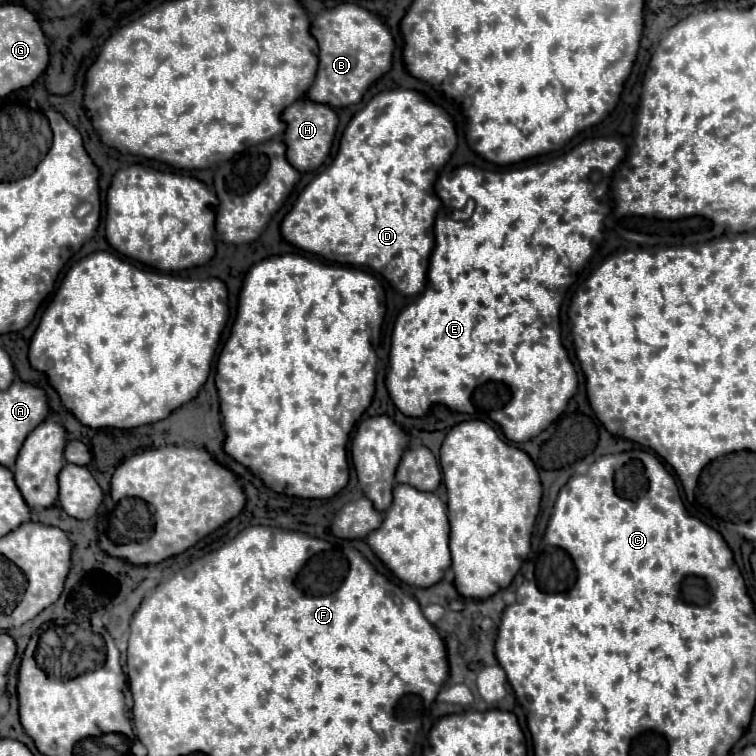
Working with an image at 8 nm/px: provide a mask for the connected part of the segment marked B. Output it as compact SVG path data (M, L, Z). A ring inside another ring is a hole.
M345 3L321 13L311 23L311 35L321 47L317 77L307 91L307 97L315 103L331 105L335 109L359 103L367 87L391 69L393 37L389 27L381 17L357 5Z

